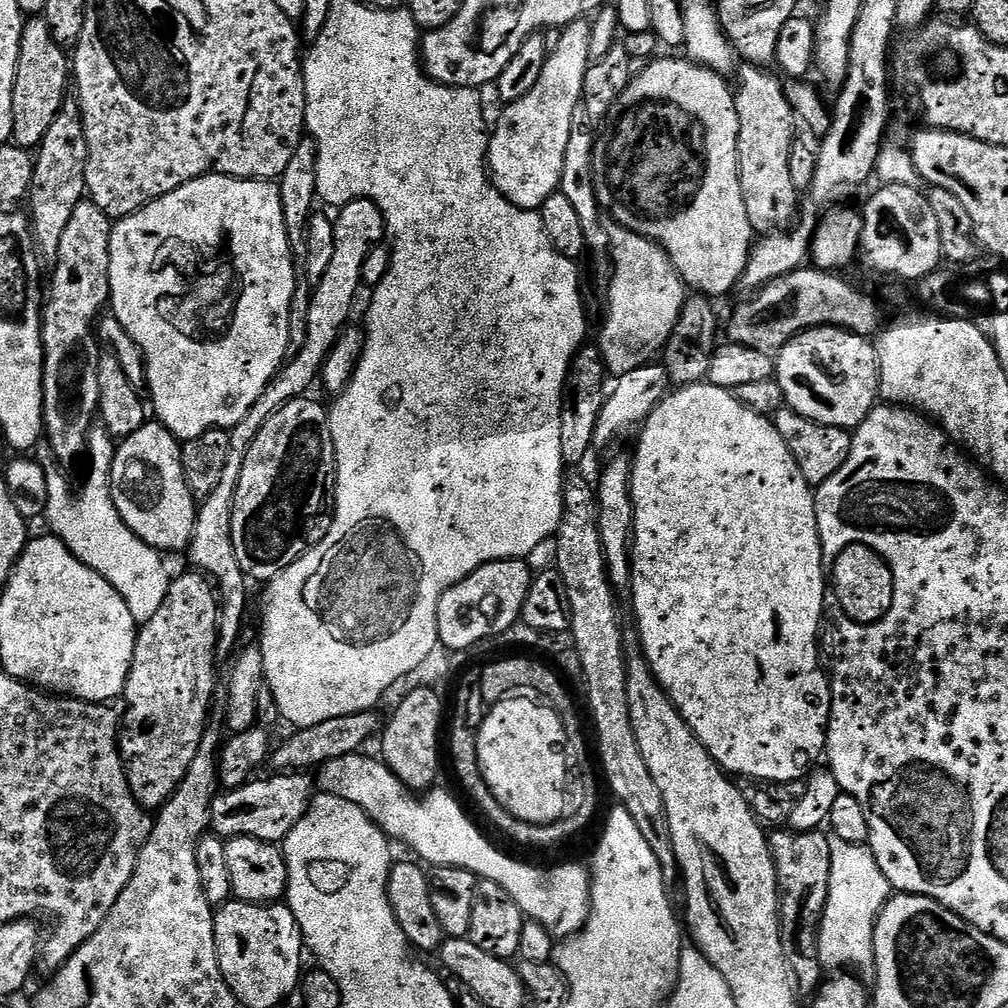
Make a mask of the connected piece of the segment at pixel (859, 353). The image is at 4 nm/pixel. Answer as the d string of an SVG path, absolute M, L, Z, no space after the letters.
M809 328L786 342L784 349L775 357L774 379L782 390L785 405L793 412L819 424L855 430L878 404L880 367L876 361L876 345L871 339L847 332L844 328Z

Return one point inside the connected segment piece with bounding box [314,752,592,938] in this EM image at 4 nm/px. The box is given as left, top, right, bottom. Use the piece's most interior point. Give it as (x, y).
(436, 827)

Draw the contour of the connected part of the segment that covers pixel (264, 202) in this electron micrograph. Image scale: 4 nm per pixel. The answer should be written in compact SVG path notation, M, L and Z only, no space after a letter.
M203 176L194 178L178 190L150 202L144 208L139 208L134 214L117 220L112 225L112 237L110 238L110 301L111 315L134 338L134 342L142 350L144 365L148 382L146 396L150 401L150 408L156 411L155 419L164 425L170 434L183 442L198 438L211 428L230 430L262 398L266 386L284 367L288 356L288 335L284 327L290 318L290 306L296 289L296 277L298 269L292 263L292 251L286 234L286 222L282 218L282 198L280 189L271 180L239 180L233 176Z

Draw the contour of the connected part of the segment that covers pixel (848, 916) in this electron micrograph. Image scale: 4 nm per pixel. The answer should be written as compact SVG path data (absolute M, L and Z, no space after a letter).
M833 835L828 836L828 841L830 890L824 917L820 923L816 955L820 957L820 963L825 969L851 970L857 977L872 982L876 978L876 920L880 917L880 911L887 906L894 889L888 883L886 874L882 874L871 848L863 844L842 842L842 838Z

